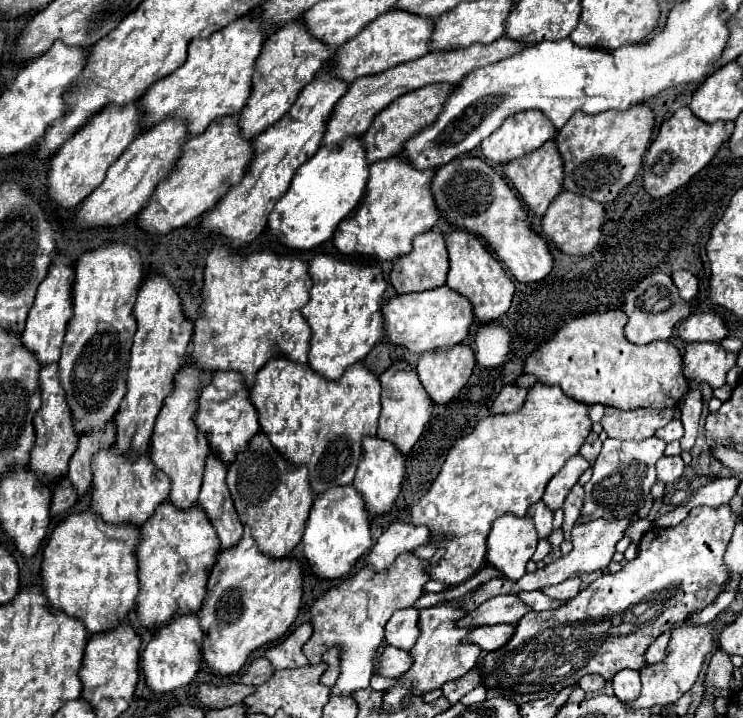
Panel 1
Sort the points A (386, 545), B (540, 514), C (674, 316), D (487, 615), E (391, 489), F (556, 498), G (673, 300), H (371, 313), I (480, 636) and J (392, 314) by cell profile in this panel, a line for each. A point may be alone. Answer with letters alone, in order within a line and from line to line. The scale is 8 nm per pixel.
A
B
C G
D
E
F
H
I
J

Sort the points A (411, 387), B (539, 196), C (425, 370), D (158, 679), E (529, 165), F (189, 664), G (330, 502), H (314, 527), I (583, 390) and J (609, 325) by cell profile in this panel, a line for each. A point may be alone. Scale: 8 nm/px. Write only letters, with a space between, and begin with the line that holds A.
A
B E
C
D F
G H
I J

